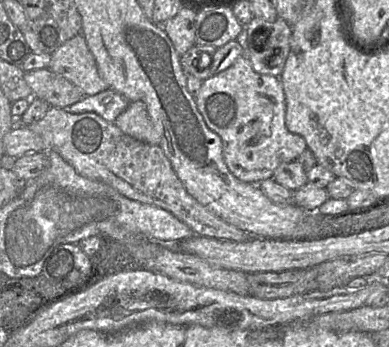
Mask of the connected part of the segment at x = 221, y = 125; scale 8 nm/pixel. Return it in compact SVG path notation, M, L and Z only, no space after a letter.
M244 55L226 70L202 81L195 100L207 126L222 139L223 157L229 171L244 182L258 183L271 179L280 164L295 161L307 149L304 138L291 133L286 127L286 101L280 78L255 72Z

